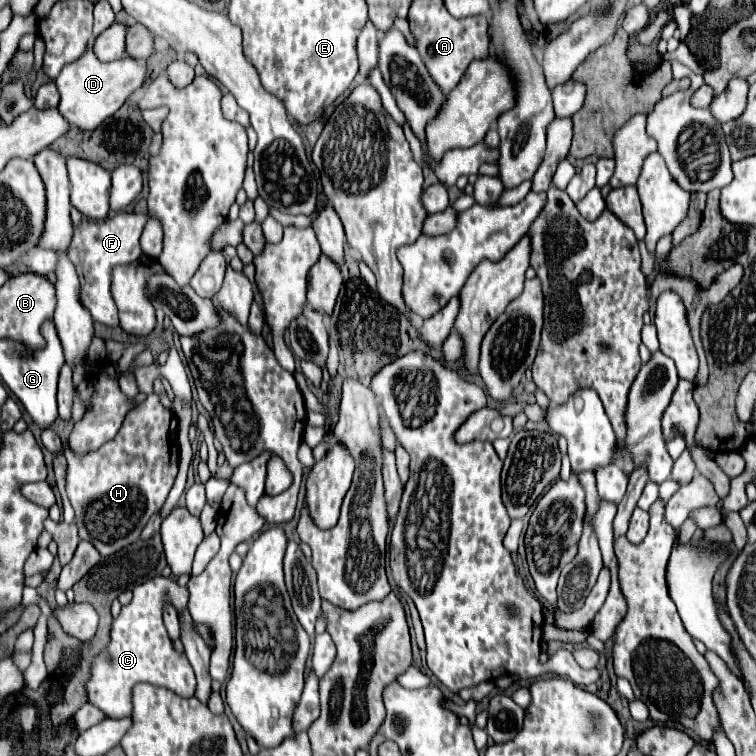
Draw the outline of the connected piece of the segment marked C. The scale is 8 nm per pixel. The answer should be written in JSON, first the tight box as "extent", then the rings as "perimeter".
{"extent":[88,576,194,718],"perimeter":[[[156,576],[134,588],[134,598],[128,606],[122,606],[120,616],[112,622],[112,640],[108,648],[94,660],[92,676],[88,680],[88,702],[98,706],[110,718],[124,718],[132,714],[132,688],[140,682],[166,686],[182,698],[194,694],[194,670],[188,664],[184,652],[178,652],[168,636],[162,614],[164,606],[172,604],[176,612],[184,612],[189,592],[174,578]]]}

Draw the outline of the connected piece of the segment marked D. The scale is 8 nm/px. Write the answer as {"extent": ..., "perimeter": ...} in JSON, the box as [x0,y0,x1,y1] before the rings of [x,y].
{"extent":[56,46,146,130],"perimeter":[[[88,46],[86,52],[76,62],[66,64],[60,76],[56,78],[56,86],[60,90],[58,110],[72,126],[80,130],[94,130],[106,118],[110,118],[128,100],[128,96],[144,82],[146,82],[146,64],[140,64],[136,58],[130,56],[124,60],[104,64],[96,58],[92,46]]]}

